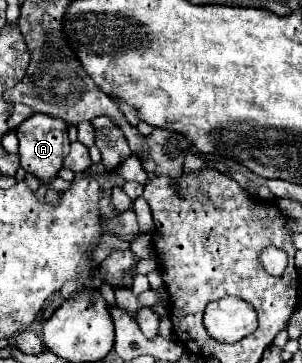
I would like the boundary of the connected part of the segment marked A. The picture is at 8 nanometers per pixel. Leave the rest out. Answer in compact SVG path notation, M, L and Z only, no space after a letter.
M33 114L27 122L23 122L17 128L17 136L19 136L21 168L25 168L25 172L37 176L41 184L49 184L53 178L57 178L59 170L63 168L63 160L69 152L67 124L63 124L63 120L51 120L51 116Z

